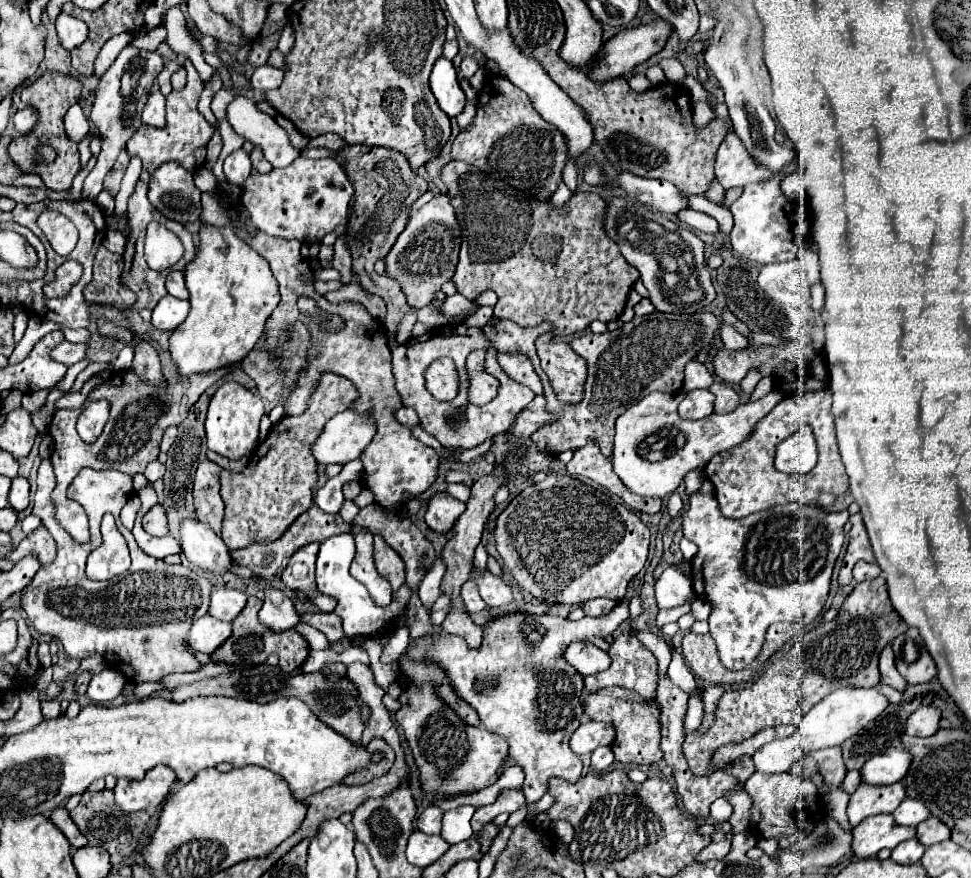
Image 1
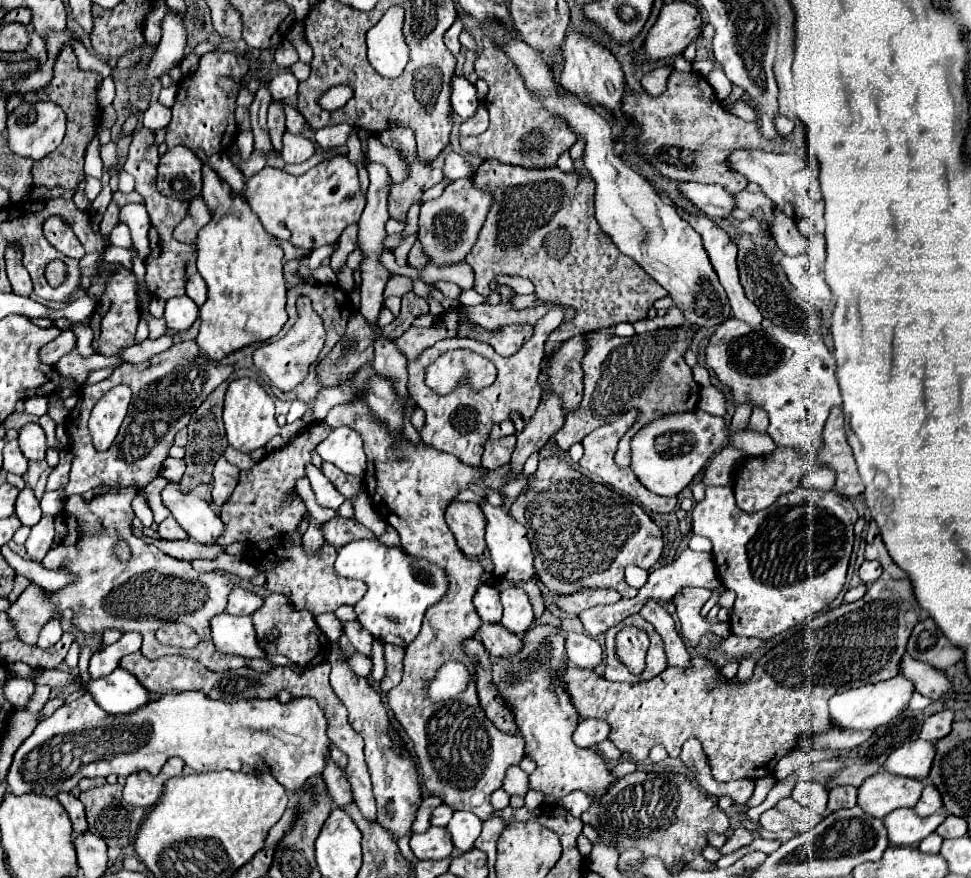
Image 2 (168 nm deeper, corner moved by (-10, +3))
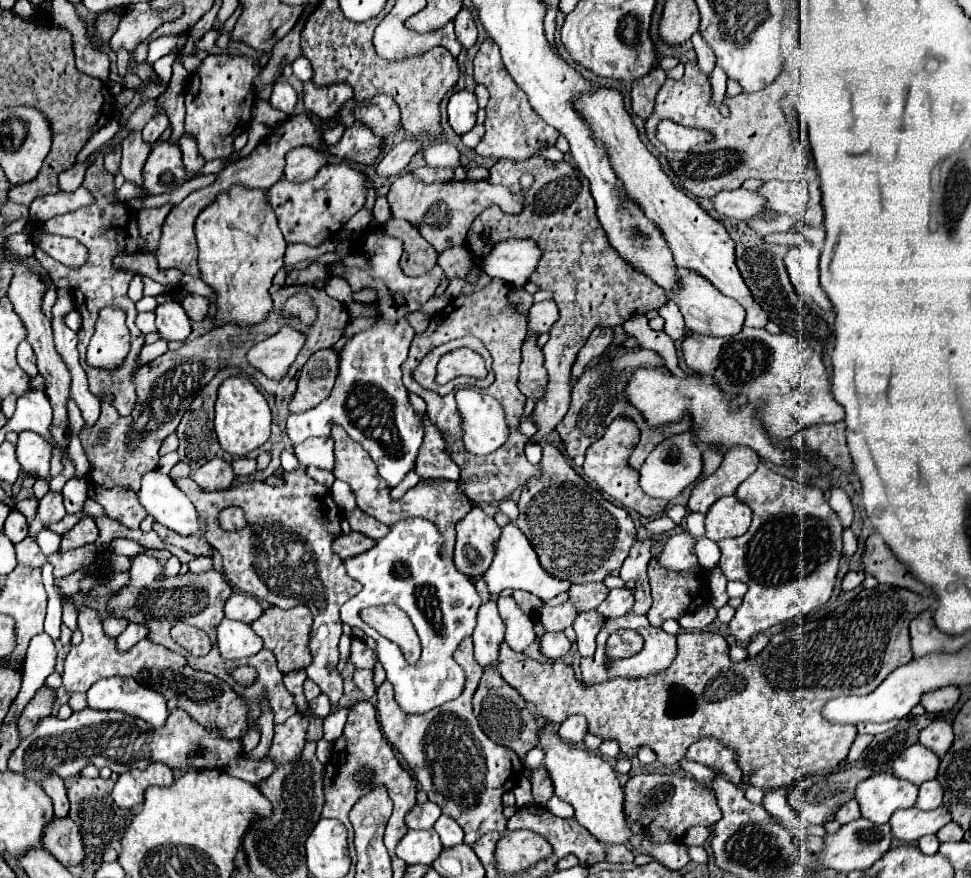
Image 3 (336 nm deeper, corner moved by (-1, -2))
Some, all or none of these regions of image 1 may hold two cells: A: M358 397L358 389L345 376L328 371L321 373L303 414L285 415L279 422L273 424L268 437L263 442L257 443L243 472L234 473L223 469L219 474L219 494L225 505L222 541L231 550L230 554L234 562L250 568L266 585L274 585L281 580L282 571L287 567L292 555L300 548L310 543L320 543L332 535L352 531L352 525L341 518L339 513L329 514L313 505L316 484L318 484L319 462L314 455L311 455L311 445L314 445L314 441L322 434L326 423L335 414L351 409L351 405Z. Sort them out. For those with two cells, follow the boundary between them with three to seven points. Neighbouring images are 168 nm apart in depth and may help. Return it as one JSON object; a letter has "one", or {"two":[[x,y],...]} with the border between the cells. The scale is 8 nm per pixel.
{"A":{"two":[[312,505],[272,542],[250,543],[231,551]]}}

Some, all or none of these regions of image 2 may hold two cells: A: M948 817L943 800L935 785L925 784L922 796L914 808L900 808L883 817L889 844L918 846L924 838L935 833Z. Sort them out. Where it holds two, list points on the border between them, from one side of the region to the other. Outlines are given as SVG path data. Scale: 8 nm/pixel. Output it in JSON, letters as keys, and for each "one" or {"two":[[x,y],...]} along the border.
{"A":{"two":[[913,808],[921,816],[927,816],[939,809],[942,810]]}}

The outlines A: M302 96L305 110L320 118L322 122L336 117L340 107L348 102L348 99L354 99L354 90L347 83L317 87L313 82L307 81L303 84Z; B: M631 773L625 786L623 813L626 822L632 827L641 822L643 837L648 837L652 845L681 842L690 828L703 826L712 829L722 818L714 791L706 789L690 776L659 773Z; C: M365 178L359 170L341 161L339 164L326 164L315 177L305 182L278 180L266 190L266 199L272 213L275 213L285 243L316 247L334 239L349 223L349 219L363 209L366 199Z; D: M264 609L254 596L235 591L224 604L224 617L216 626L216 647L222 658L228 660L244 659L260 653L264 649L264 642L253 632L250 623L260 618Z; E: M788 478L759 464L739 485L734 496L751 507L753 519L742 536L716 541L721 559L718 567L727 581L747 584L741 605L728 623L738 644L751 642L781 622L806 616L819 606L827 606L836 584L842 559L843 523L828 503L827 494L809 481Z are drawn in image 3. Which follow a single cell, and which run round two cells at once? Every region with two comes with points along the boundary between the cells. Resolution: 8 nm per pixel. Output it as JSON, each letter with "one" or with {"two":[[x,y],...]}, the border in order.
{"A":"one","B":"one","C":"one","D":{"two":[[224,617],[237,619],[249,624]]},"E":"one"}

